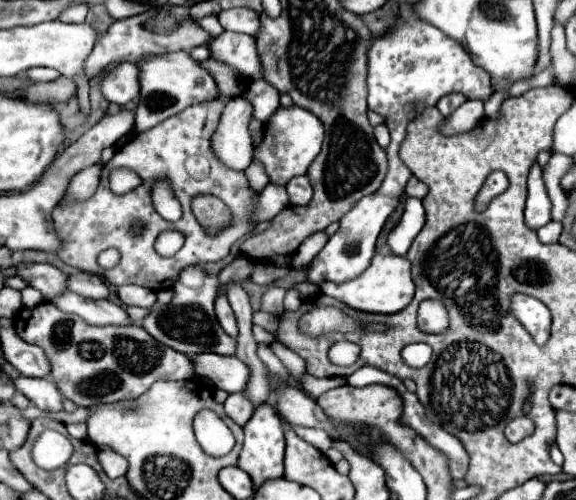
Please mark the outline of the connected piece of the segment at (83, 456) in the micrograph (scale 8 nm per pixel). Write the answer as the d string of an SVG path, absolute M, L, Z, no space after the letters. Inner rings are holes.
M69 437L69 441L73 443L75 453L73 453L73 457L69 459L67 465L85 463L85 465L89 465L89 467L93 467L93 469L101 469L99 461L97 461L97 449L95 449L91 443L87 443L87 441L79 441L79 439L73 439L73 437Z

